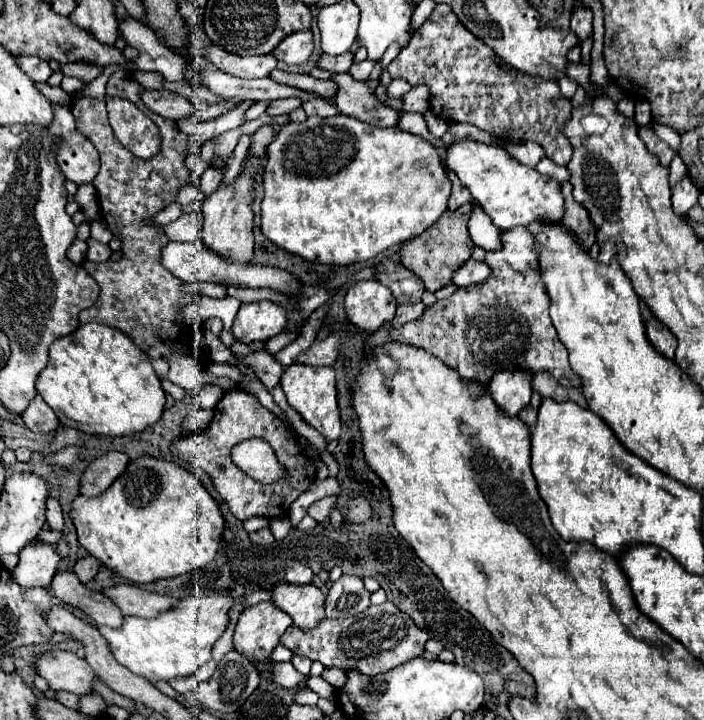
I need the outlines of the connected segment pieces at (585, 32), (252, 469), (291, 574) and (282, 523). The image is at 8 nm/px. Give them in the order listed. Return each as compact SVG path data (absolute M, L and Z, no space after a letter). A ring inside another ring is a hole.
M587 6L575 8L575 12L571 16L571 28L577 32L577 36L581 40L585 40L591 34L591 30L593 30L591 22L593 22L593 10L591 8L587 8Z
M243 440L231 452L233 462L249 474L253 480L261 484L275 484L285 482L285 466L275 456L273 448L265 444L265 440Z
M295 564L293 568L287 570L285 580L289 584L309 584L309 582L313 582L313 570L305 564Z
M289 517L273 518L270 521L270 530L276 540L281 540L284 535L287 535L291 530L291 523Z

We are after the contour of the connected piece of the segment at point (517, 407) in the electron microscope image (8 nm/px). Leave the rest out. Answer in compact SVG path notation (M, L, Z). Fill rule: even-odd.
M497 372L497 376L493 376L489 392L501 412L507 416L519 416L519 412L529 406L531 378L529 372Z

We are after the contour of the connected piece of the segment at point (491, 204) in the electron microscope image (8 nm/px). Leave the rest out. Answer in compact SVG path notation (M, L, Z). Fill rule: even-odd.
M469 136L461 138L445 148L445 166L463 182L463 186L467 186L473 200L481 204L485 214L501 230L529 226L537 220L561 222L563 218L563 196L559 182L519 164L513 156L509 156L507 150L501 150L499 146L489 146L471 140Z

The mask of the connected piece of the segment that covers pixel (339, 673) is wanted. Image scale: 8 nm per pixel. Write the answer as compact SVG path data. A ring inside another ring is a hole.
M325 668L325 672L321 674L329 684L333 684L335 688L341 688L341 686L345 686L345 682L347 682L347 672L343 672L343 670L339 670L339 668Z

